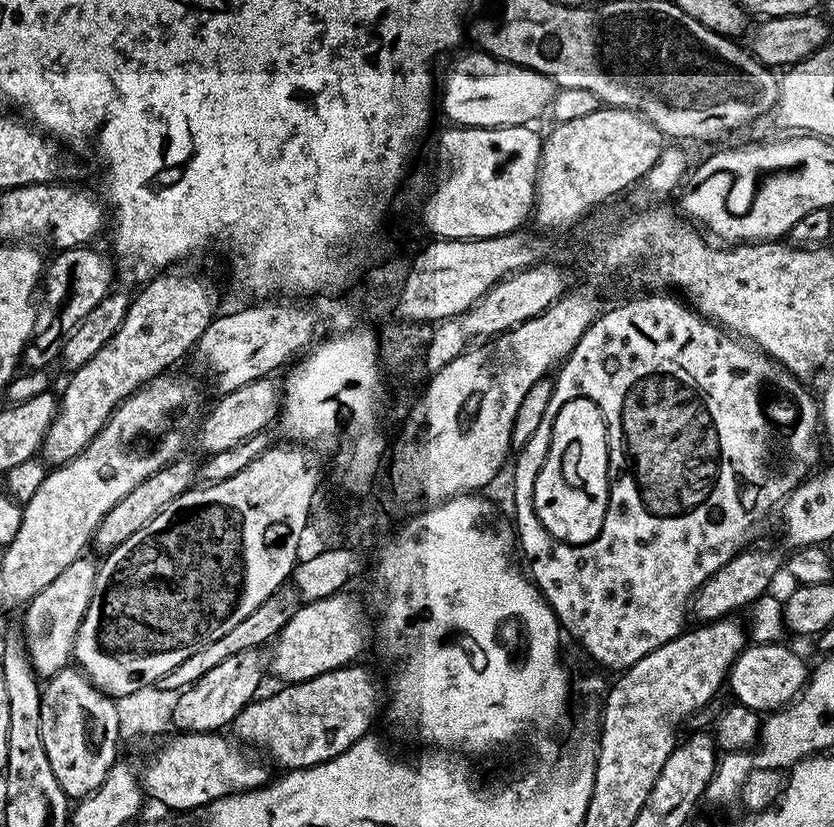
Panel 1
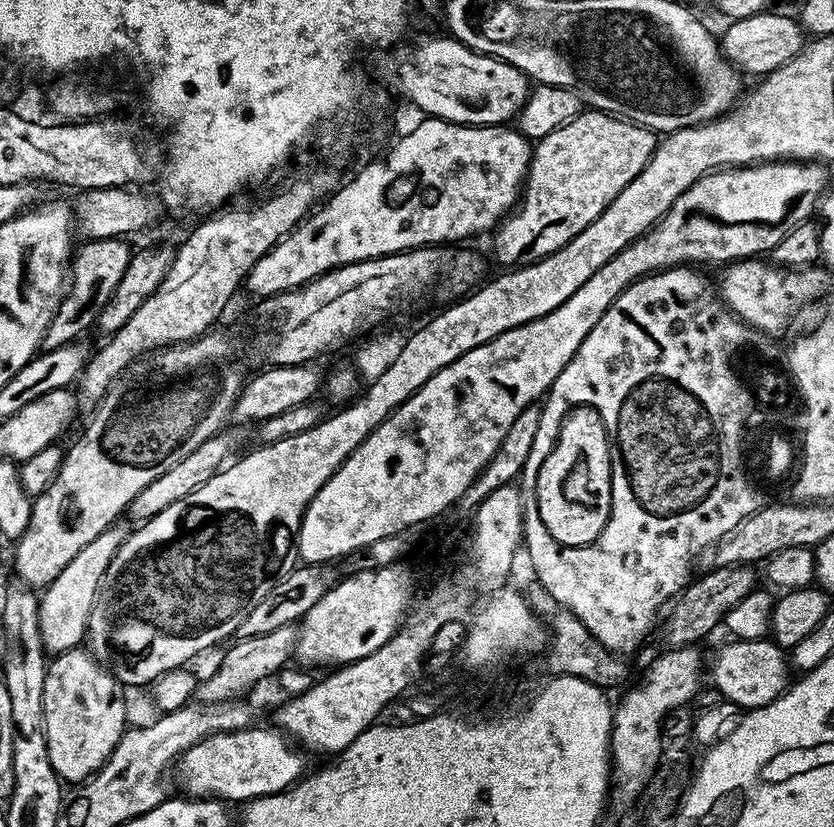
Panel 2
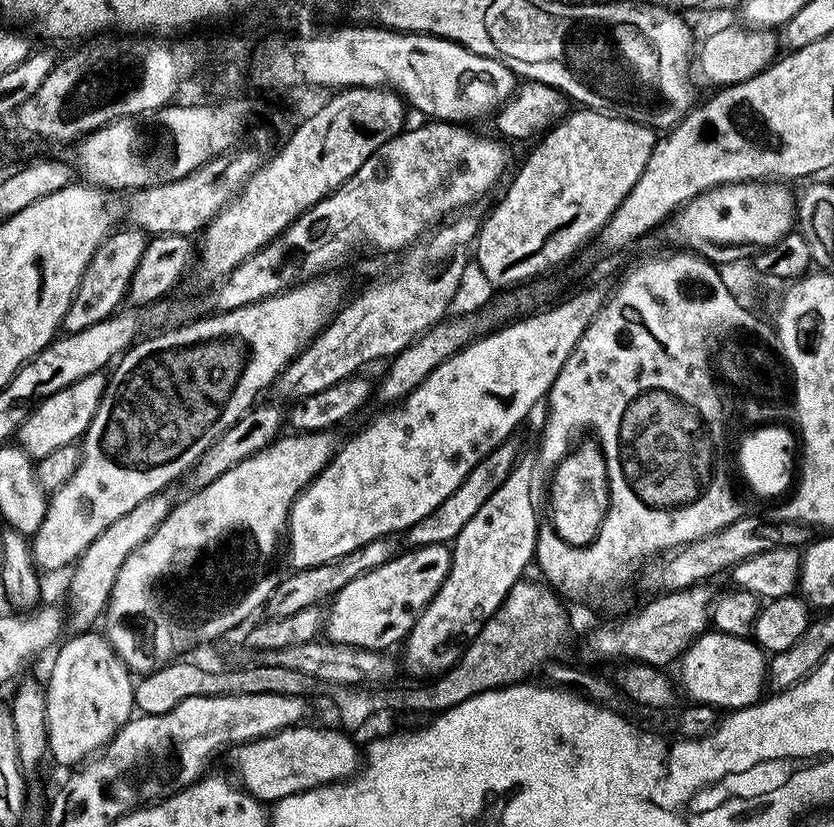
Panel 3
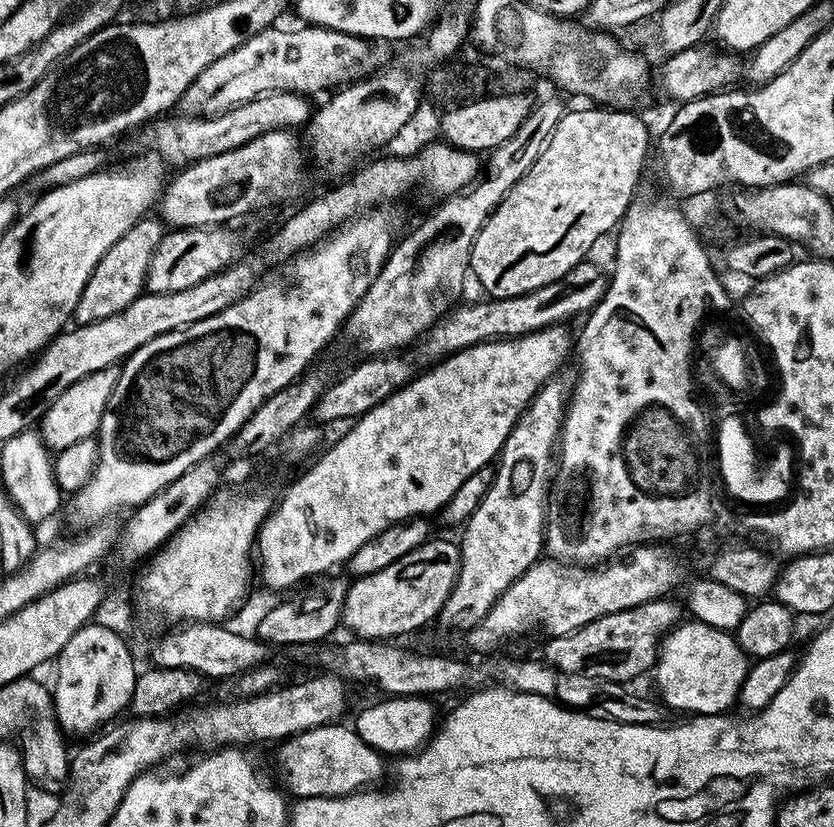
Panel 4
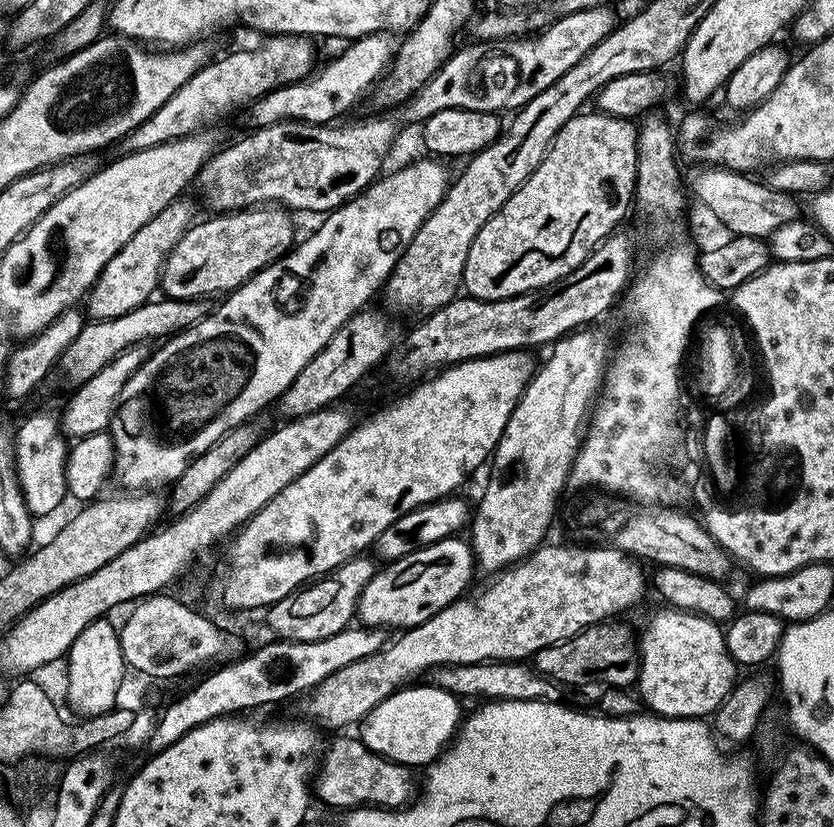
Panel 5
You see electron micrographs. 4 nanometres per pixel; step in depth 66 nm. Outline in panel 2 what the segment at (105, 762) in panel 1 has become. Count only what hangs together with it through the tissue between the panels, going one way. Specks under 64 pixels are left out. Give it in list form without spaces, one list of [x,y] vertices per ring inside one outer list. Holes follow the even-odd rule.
[[[83,647],[57,653],[49,661],[43,687],[44,729],[47,753],[61,781],[83,783],[108,760],[128,726],[123,691],[123,684]]]

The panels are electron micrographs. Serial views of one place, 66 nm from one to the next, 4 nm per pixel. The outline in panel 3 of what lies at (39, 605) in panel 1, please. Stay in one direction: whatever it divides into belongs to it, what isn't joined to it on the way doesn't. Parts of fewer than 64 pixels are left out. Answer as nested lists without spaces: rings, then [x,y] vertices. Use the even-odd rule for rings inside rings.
[[[167,491],[156,492],[150,498],[146,498],[142,502],[138,502],[138,506],[134,506],[134,510],[130,510],[130,514],[122,514],[122,518],[118,518],[118,522],[114,522],[110,526],[106,526],[106,530],[102,530],[102,534],[98,534],[98,538],[93,544],[84,551],[80,559],[76,561],[72,572],[72,585],[69,586],[68,592],[72,595],[72,616],[70,612],[70,628],[73,633],[87,632],[93,627],[95,620],[99,621],[105,615],[108,607],[108,599],[112,593],[114,586],[114,578],[118,578],[118,570],[122,570],[122,562],[126,562],[126,558],[135,550],[142,542],[146,542],[146,538],[150,538],[150,534],[154,534],[154,530],[167,518],[169,512],[174,507],[174,500],[168,497]]]

